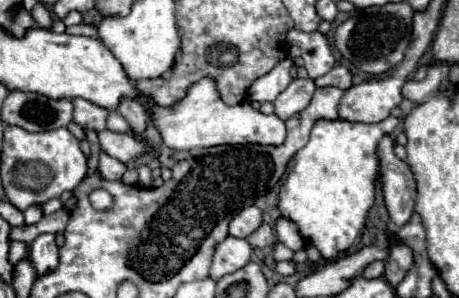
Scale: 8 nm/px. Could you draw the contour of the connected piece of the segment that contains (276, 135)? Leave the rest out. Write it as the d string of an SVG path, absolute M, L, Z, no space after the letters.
M201 79L189 87L185 99L175 107L163 109L149 101L149 111L153 113L153 123L159 129L167 147L177 151L189 151L195 147L215 147L215 145L273 145L279 147L285 141L285 123L277 115L263 115L255 111L249 103L229 107L221 101L215 91L213 79Z

